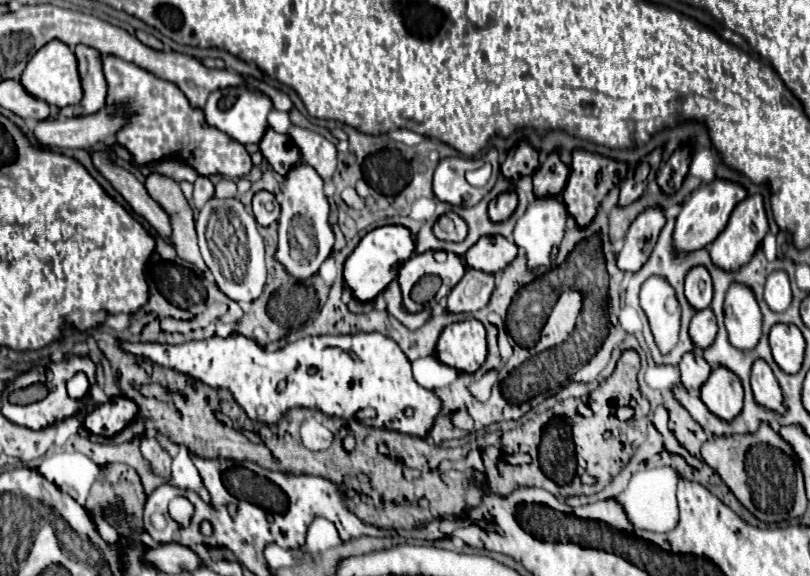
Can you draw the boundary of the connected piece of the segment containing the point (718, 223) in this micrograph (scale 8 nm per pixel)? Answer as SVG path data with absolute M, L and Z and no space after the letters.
M714 179L706 185L702 185L700 189L696 189L682 205L680 215L676 217L676 229L674 229L674 247L678 251L694 251L700 247L710 245L720 231L726 227L728 217L732 213L732 209L736 207L736 203L740 203L746 197L746 189L734 181L728 179Z

